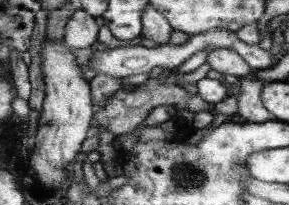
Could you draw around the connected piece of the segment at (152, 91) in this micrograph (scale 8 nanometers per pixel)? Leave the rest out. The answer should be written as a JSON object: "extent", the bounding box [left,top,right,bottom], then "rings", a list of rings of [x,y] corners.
{"extent":[90,79,227,137],"rings":[[[162,79],[138,80],[135,81],[135,88],[133,90],[119,90],[119,92],[116,92],[114,97],[108,101],[108,105],[96,113],[96,119],[94,120],[90,136],[99,137],[99,125],[105,127],[116,136],[133,132],[133,127],[135,125],[143,125],[145,120],[153,114],[155,108],[165,106],[165,104],[171,104],[175,106],[177,110],[188,109],[194,113],[203,110],[209,111],[213,114],[213,117],[217,118],[216,127],[223,124],[227,117],[226,114],[214,112],[214,109],[209,109],[209,103],[206,102],[200,94],[188,93],[178,84],[177,86],[171,86],[171,84],[162,82]]]}

